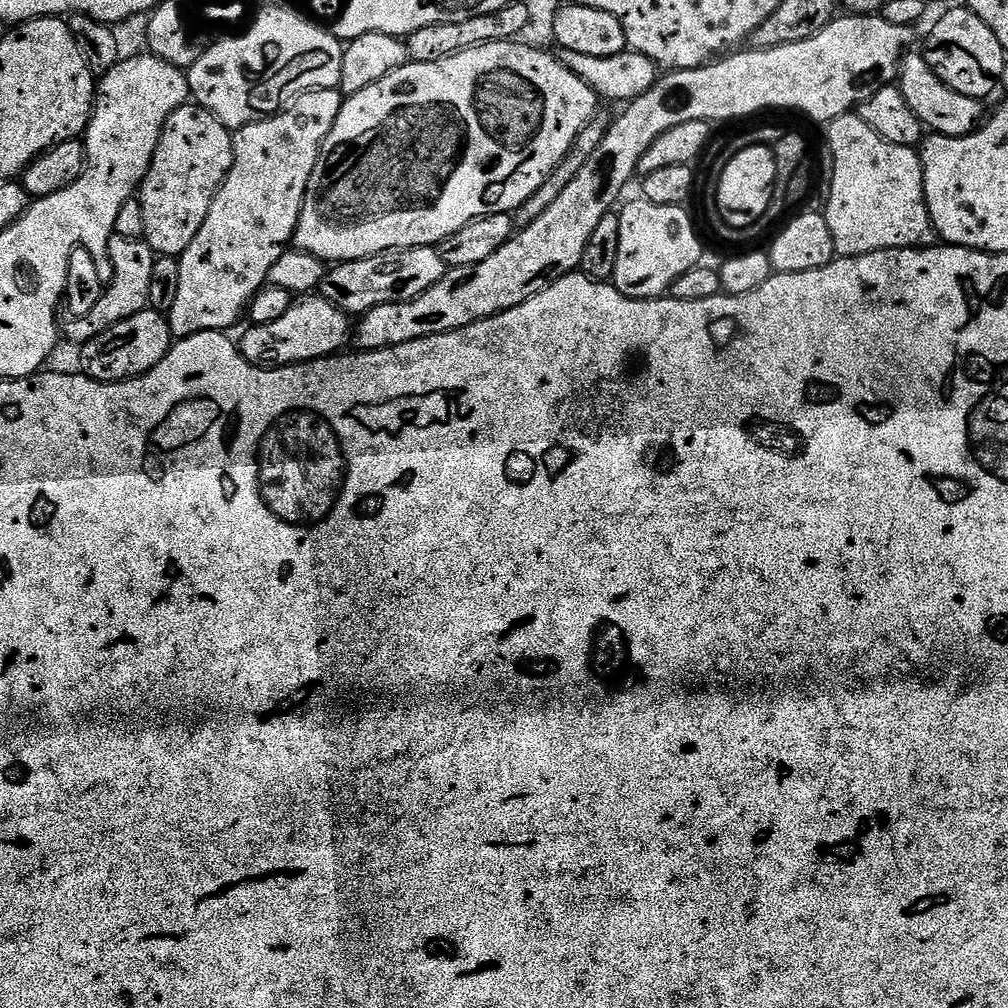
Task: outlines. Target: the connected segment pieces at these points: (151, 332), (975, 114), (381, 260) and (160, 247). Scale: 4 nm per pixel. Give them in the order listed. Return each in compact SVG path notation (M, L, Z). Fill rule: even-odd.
M145 310L118 322L118 326L110 326L110 330L98 334L92 340L87 340L79 349L79 371L92 380L101 380L103 384L135 380L136 377L154 370L154 366L158 366L158 362L168 356L173 343L174 337L168 325L167 315Z
M905 55L900 61L900 74L898 77L898 87L902 98L906 98L906 106L918 114L918 118L924 124L925 129L931 130L938 136L969 136L975 132L985 119L984 104L975 100L973 96L963 96L958 94L942 78L934 74L934 70L925 62L923 55Z
M427 244L413 248L395 248L366 258L345 260L329 267L318 292L326 298L326 302L349 317L359 318L365 312L374 310L374 306L390 306L390 302L410 302L418 298L418 294L426 294L430 286L438 286L438 282L442 282L448 269L448 264L442 262L439 247Z
M195 102L184 104L178 110L174 110L174 114L170 114L170 118L164 124L164 132L160 136L158 146L154 150L154 158L152 159L150 170L146 174L143 184L138 189L138 199L142 206L142 219L146 222L144 240L152 247L153 252L157 256L175 256L179 258L186 250L186 246L190 246L190 242L194 242L194 234L198 234L198 230L202 230L202 222L206 222L206 214L210 214L210 206L214 202L218 190L223 186L225 178L228 177L228 171L232 165L232 137L233 133L215 114L210 110L200 107Z

